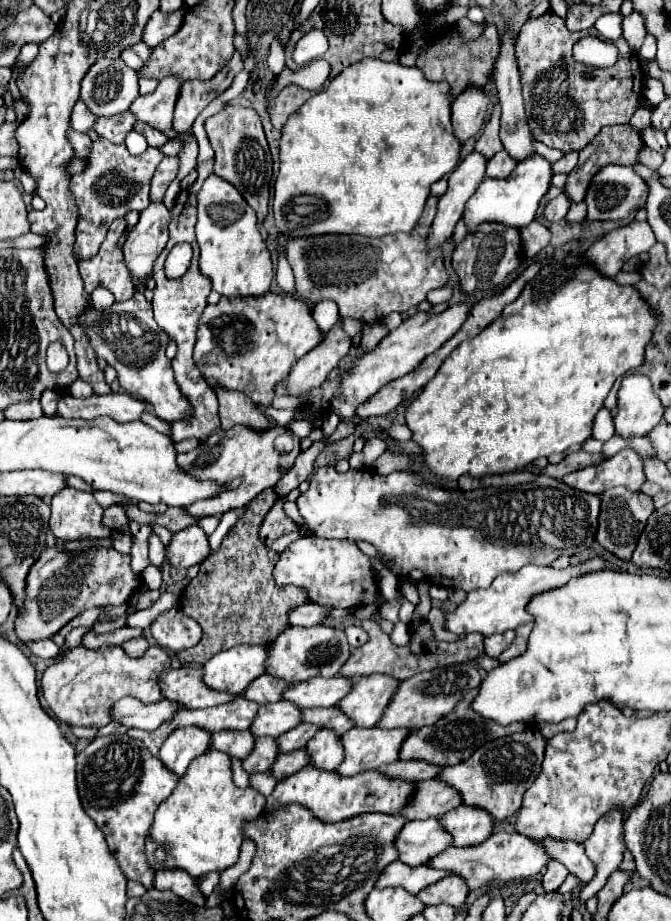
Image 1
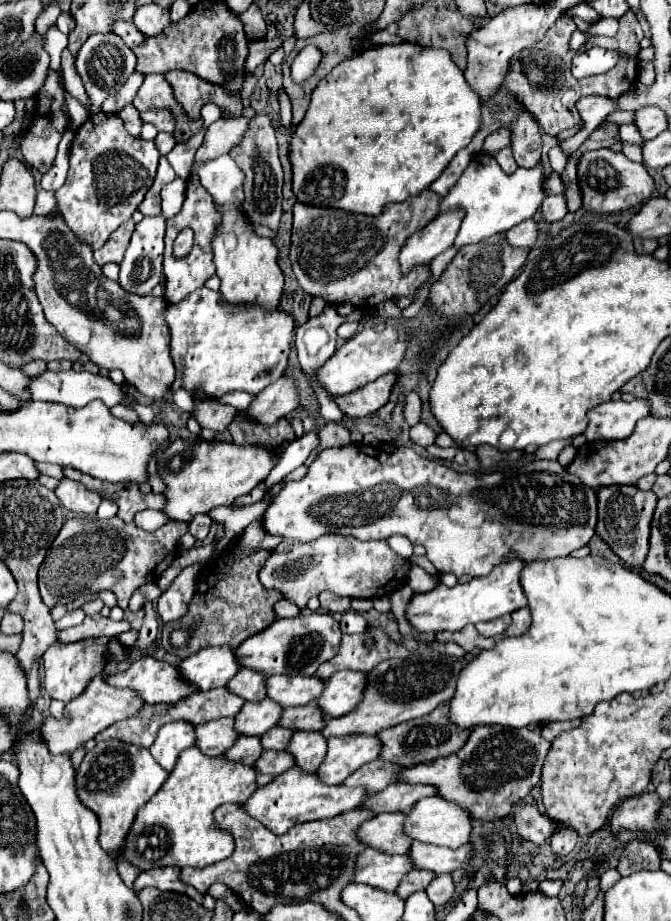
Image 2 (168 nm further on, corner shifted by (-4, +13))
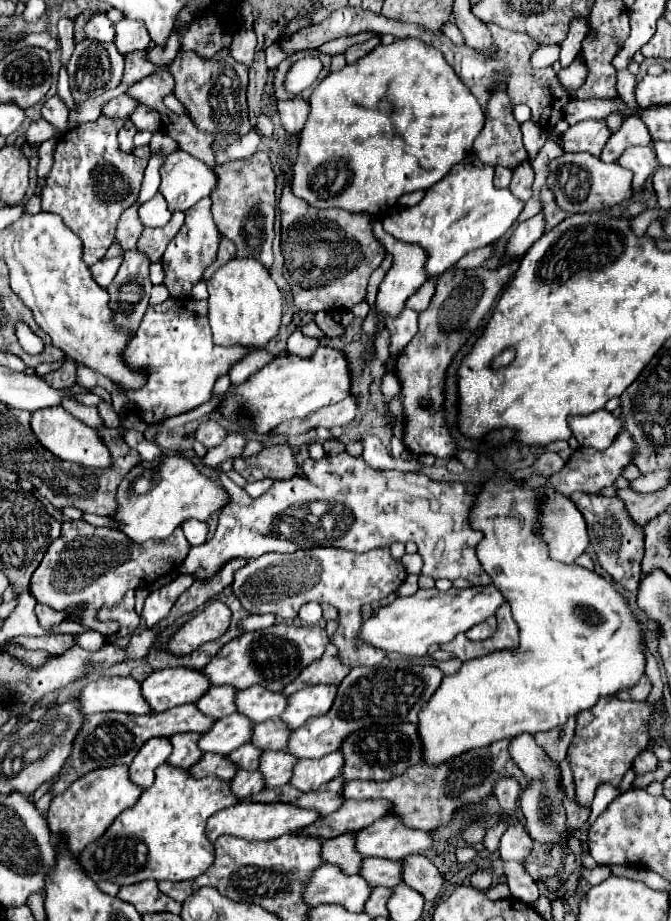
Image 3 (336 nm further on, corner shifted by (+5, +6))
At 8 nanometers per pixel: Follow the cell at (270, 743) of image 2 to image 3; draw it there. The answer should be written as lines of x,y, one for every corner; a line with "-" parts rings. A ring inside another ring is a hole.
251,743
241,745
239,749
235,749
233,753
227,755
227,759
237,765
239,769
247,769
247,771
255,771
259,767
259,755
261,751
257,747
253,747

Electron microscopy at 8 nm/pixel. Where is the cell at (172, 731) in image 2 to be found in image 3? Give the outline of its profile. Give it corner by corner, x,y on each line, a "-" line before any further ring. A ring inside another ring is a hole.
149,739
135,755
133,763
129,765
129,779
139,789
147,789
153,785
153,773
159,765
167,761
171,753
169,739

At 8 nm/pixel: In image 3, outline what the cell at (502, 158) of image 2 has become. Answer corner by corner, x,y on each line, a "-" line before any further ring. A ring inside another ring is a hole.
495,167
495,187
505,189
511,183
511,169
507,167

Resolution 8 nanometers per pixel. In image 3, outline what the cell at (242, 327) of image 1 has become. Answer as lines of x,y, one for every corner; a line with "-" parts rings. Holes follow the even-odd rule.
167,299
161,305
149,307
139,331
135,333
125,347
123,361
133,367
135,371
147,373
147,383
141,389
123,389
125,397
133,403
133,413
143,419
145,423
155,423
165,417
173,417
179,413
187,413
203,403
207,403
213,397
213,385
219,375
225,375
229,367
247,355
243,347
219,347
211,341
211,329
207,319
207,301
195,301
195,299

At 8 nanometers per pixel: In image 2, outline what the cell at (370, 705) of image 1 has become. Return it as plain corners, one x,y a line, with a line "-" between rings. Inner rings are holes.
336,672
326,680
326,688
318,698
318,706
330,718
348,714
354,710
354,706
358,706
358,698
362,698
362,686
366,686
366,672

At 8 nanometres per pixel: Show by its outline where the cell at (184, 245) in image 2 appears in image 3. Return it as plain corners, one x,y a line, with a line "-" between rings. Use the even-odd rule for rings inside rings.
177,211
177,213
171,215
167,225
157,227
157,229
145,229
139,237
137,249
141,249
141,253
145,257
149,257
151,261
161,261
161,255
163,255
165,247
179,233
181,225
183,225
183,213

